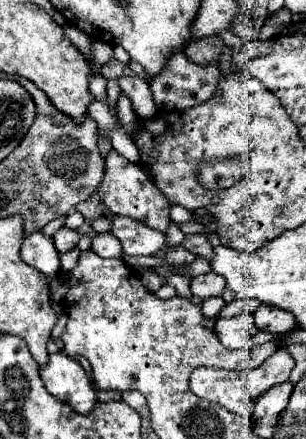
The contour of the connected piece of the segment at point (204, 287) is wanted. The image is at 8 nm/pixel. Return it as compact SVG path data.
M205 273L205 275L193 277L193 281L191 281L191 293L201 299L221 295L223 289L225 289L225 277L217 275L217 273Z

